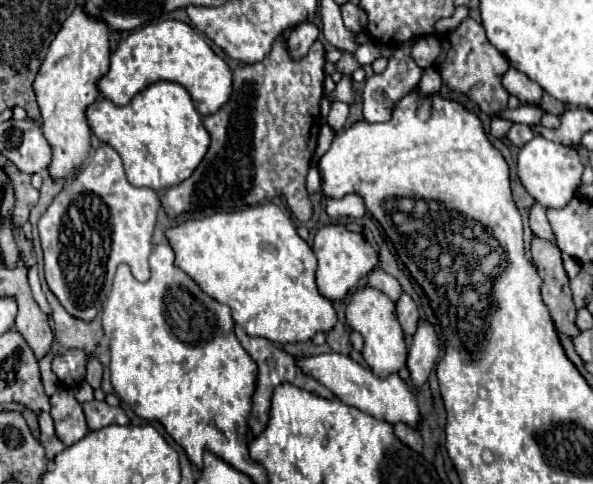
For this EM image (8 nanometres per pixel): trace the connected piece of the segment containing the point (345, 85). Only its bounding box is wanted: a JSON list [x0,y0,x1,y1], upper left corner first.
[326,76,354,104]

